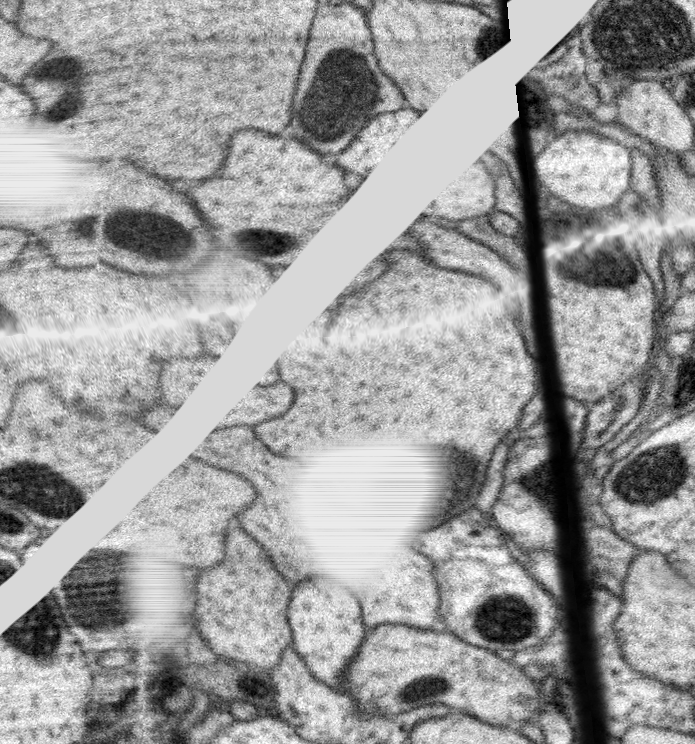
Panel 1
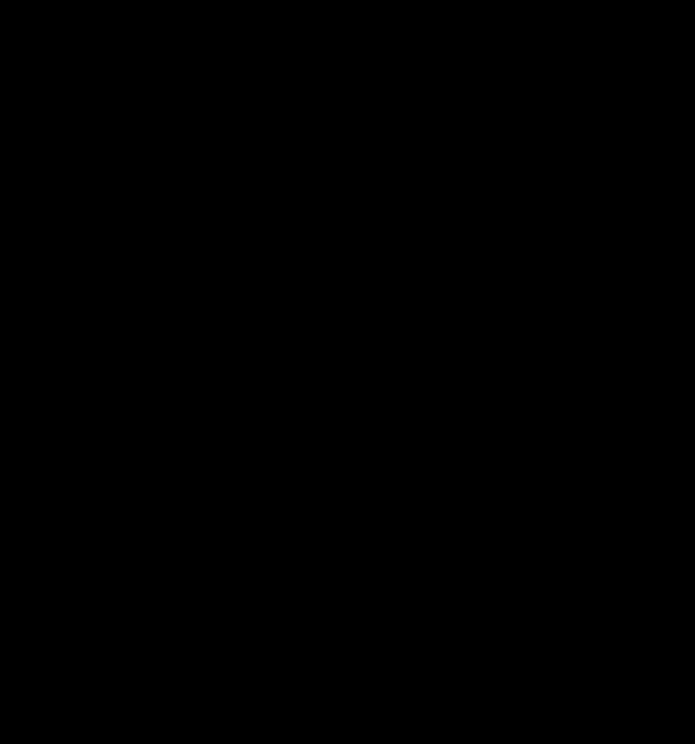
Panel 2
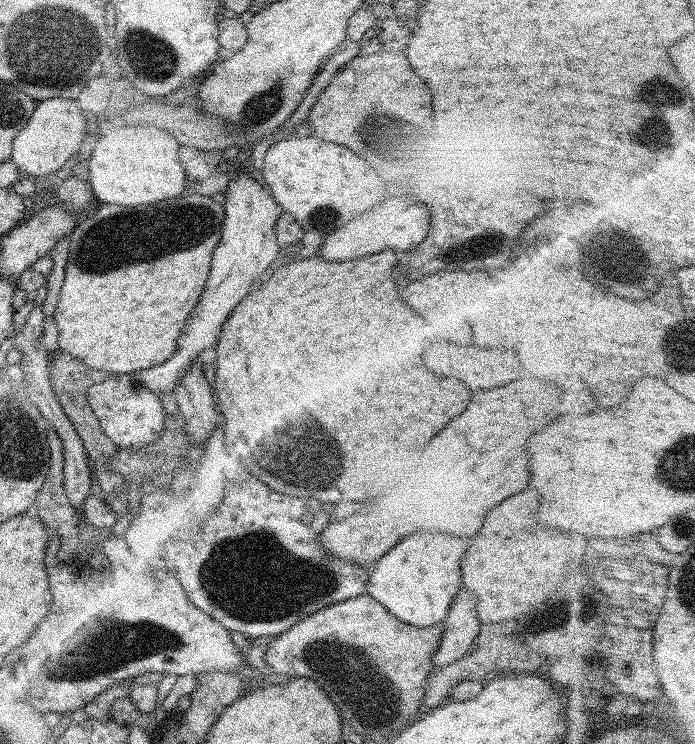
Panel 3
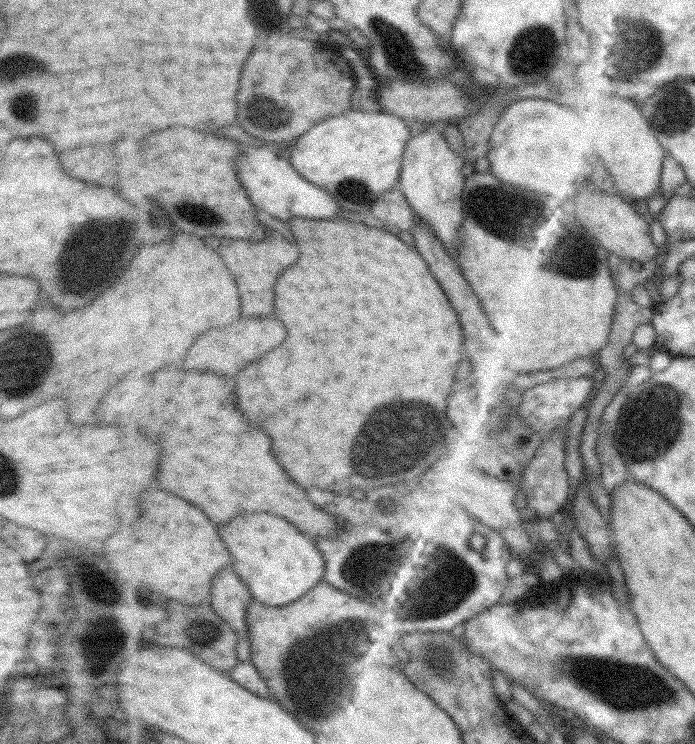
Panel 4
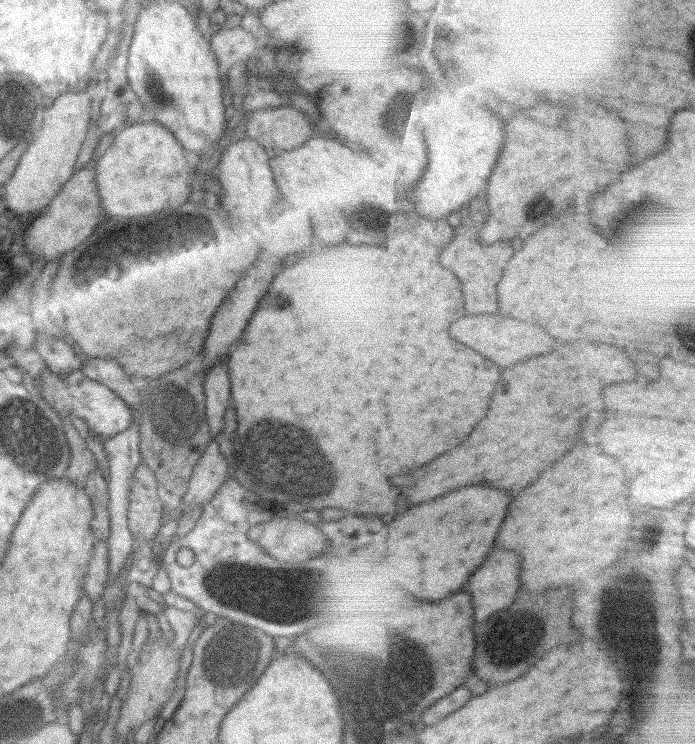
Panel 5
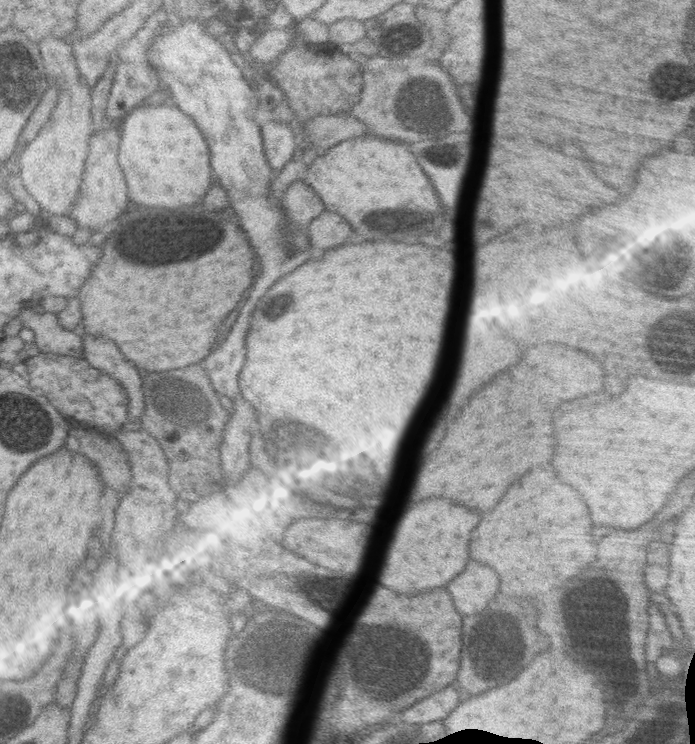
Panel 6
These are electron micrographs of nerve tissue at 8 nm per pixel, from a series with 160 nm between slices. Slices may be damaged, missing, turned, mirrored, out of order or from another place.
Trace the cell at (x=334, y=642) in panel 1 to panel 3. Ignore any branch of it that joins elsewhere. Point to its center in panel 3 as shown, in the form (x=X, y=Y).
(x=418, y=580)

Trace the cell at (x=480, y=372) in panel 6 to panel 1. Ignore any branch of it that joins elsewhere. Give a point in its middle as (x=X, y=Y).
(x=253, y=404)

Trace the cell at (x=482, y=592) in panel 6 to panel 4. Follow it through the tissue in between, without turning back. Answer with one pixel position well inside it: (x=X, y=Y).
(x=229, y=595)

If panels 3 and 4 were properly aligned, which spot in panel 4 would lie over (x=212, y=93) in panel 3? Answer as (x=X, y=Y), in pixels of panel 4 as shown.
(x=468, y=68)

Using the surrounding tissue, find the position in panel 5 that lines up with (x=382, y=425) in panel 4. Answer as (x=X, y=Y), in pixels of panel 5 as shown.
(x=298, y=453)

